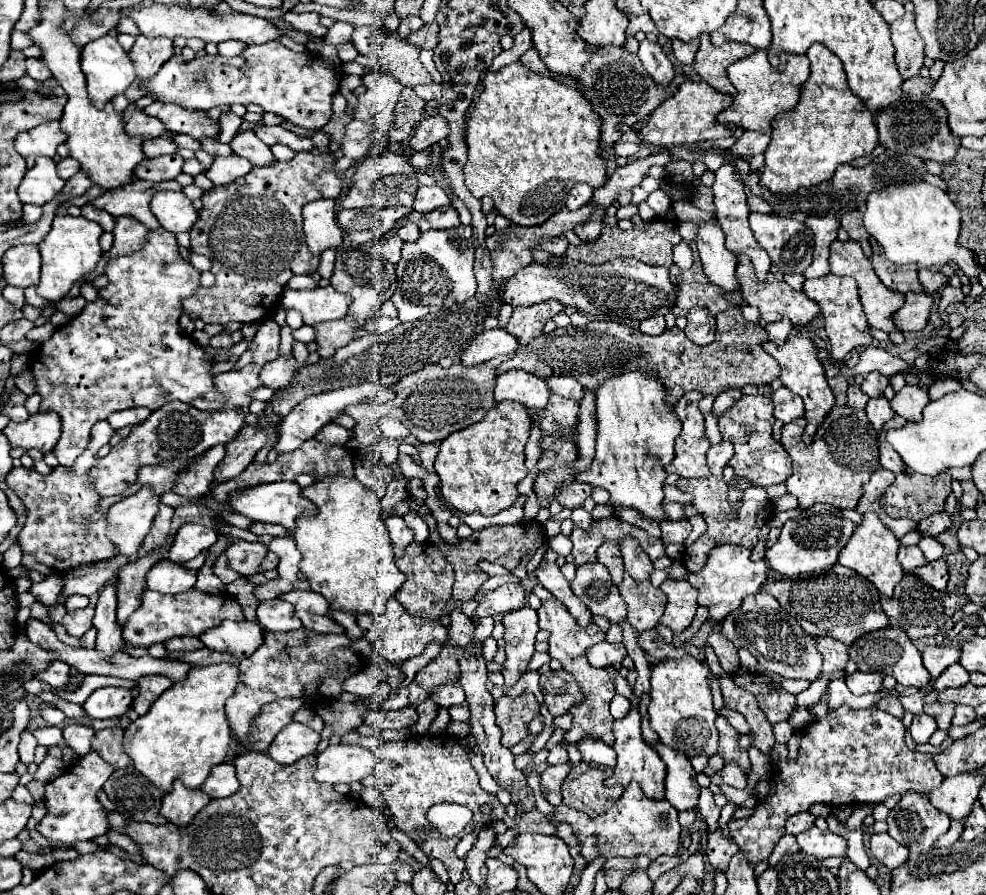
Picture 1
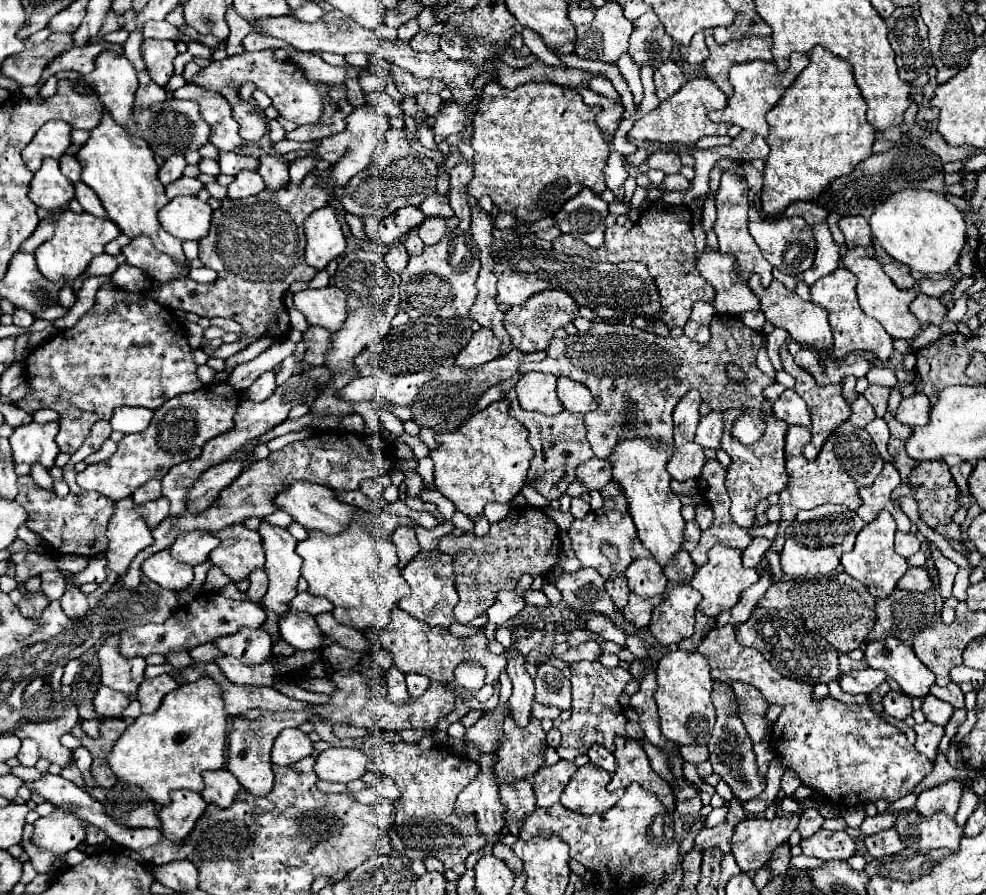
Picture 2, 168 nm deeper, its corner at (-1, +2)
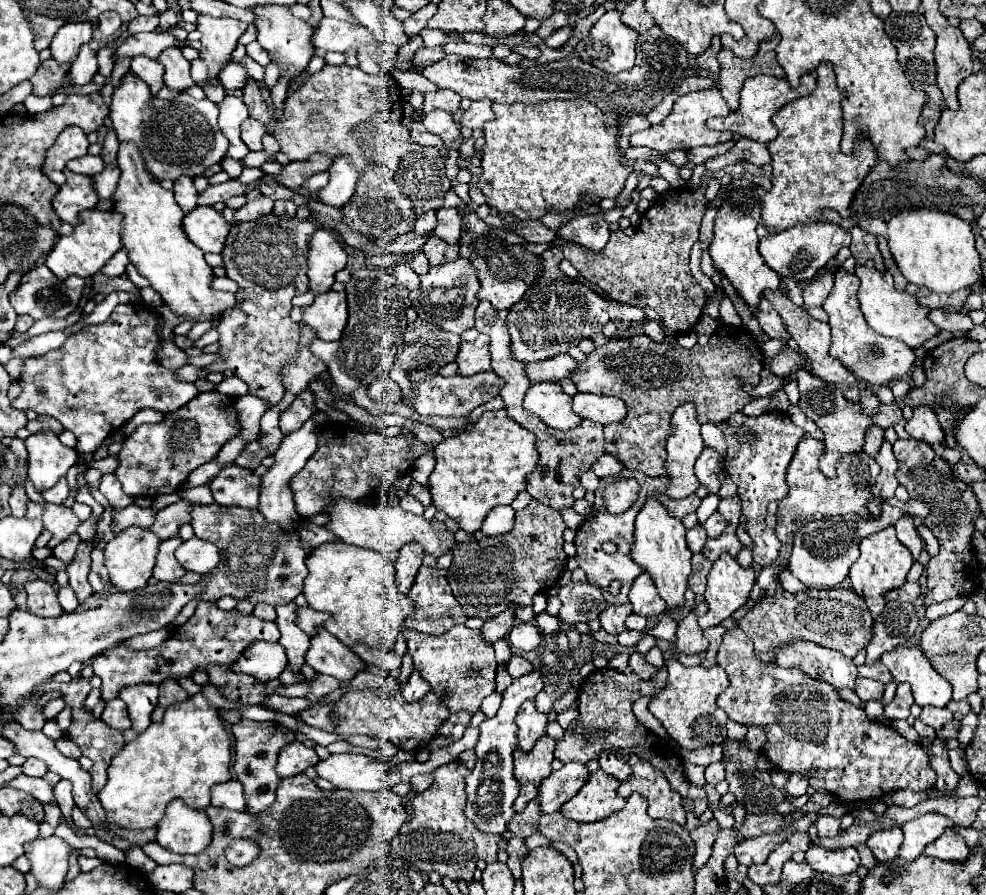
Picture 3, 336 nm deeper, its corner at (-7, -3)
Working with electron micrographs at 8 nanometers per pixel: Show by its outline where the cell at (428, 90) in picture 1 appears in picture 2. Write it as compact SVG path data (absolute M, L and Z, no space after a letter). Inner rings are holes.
M419 93L419 95L415 95L415 99L425 109L425 113L429 117L439 113L439 107L441 107L441 101L443 101L439 95L429 95L429 93Z

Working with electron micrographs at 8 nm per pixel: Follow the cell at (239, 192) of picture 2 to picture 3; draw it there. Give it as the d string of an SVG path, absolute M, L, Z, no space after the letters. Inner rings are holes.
M261 196L259 200L251 200L247 202L243 208L239 208L235 212L235 224L241 224L241 222L253 222L257 220L259 216L265 216L267 212L273 210L273 200L267 198L267 196Z

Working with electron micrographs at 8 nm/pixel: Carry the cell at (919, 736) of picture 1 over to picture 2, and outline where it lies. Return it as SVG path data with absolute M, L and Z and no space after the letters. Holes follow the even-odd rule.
M921 723L921 725L915 725L913 727L915 733L917 733L917 741L915 741L915 747L919 749L919 753L927 755L931 761L935 759L935 753L937 753L937 745L943 737L943 727L935 727L935 723Z

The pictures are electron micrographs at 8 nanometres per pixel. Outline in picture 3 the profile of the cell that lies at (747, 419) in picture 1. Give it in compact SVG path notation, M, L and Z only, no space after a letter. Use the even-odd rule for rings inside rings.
M741 412L733 414L726 421L729 428L725 430L725 440L727 440L727 456L725 456L725 472L731 476L731 480L737 484L737 496L741 498L741 508L743 516L747 518L747 534L753 540L753 564L759 568L769 566L777 560L779 556L779 540L771 528L765 524L765 514L767 514L767 504L771 500L783 500L787 496L787 466L795 454L797 444L803 440L805 430L797 428L785 412L765 412L761 416L749 418L743 416ZM735 424L747 428L753 436L755 442L735 442Z

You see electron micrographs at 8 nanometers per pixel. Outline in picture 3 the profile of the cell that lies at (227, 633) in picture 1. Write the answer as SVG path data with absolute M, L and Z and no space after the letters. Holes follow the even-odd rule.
M261 642L253 644L253 648L249 648L249 652L241 656L241 660L237 660L233 670L239 674L249 674L257 682L269 682L279 678L285 666L287 666L285 648L281 644Z

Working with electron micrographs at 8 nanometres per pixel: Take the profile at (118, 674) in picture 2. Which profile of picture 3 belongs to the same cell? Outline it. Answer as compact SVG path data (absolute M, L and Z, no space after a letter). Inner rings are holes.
M143 684L137 688L123 688L121 700L129 708L129 718L133 722L133 730L141 734L151 724L151 712L157 706L157 686Z

